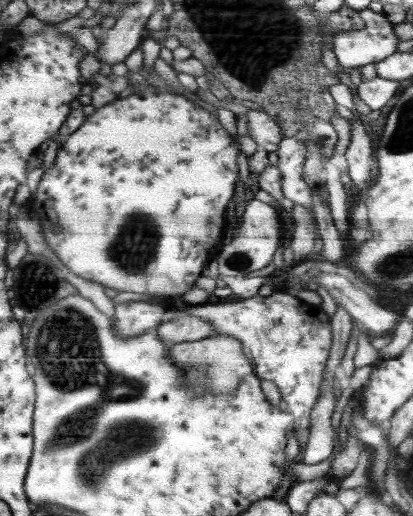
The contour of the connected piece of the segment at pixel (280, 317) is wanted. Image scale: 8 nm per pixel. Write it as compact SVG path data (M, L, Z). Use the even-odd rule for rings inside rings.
M273 292L262 297L258 294L243 302L221 302L195 306L189 314L209 320L214 334L233 336L247 348L255 362L255 375L263 380L271 380L279 392L283 404L279 405L287 414L295 418L295 436L299 440L299 456L307 446L309 431L313 428L310 421L311 410L322 396L323 372L329 360L329 350L333 342L329 316L309 302L297 300L286 292Z

